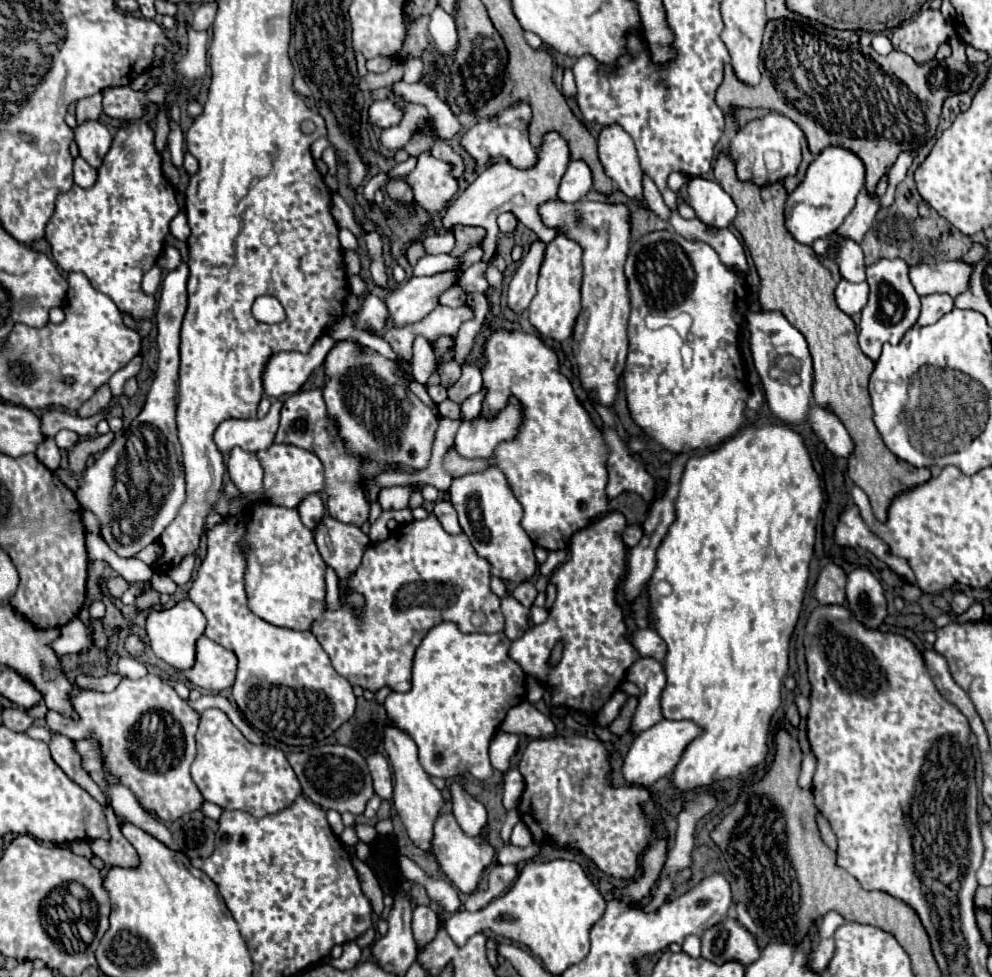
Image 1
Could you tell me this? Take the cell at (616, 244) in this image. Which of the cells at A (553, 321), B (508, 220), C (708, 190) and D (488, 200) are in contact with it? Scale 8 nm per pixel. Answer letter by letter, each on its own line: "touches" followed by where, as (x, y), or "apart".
A: touches (581, 278)
B: apart
C: apart
D: touches (541, 216)

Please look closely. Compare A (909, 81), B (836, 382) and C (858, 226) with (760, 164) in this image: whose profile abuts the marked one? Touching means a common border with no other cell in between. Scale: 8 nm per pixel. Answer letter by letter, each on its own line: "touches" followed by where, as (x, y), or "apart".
A: touches (789, 119)
B: touches (748, 179)
C: apart

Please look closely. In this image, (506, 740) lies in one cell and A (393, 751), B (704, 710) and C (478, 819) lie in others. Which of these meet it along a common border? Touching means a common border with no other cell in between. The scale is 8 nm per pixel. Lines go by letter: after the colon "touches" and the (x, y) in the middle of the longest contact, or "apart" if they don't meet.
A: apart
B: apart
C: apart

